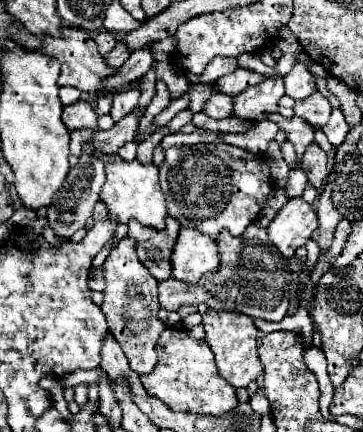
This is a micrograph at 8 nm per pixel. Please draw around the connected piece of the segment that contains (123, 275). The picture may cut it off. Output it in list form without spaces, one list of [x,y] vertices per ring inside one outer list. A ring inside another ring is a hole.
[[[125,236],[119,240],[107,260],[101,266],[105,274],[105,290],[103,290],[103,304],[101,310],[107,318],[109,332],[115,336],[123,354],[129,360],[129,366],[137,374],[147,374],[157,364],[155,344],[159,334],[163,332],[165,324],[157,318],[159,304],[157,304],[157,280],[143,268],[141,260],[135,252],[135,240]]]

